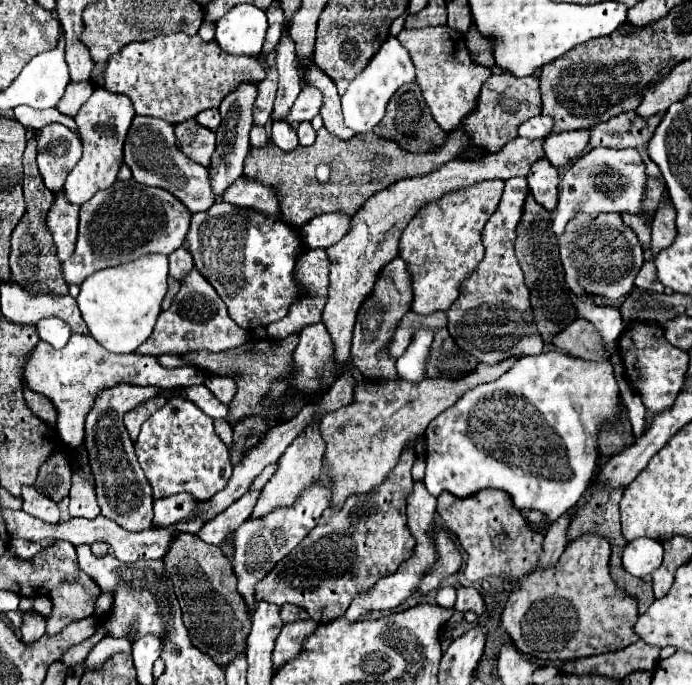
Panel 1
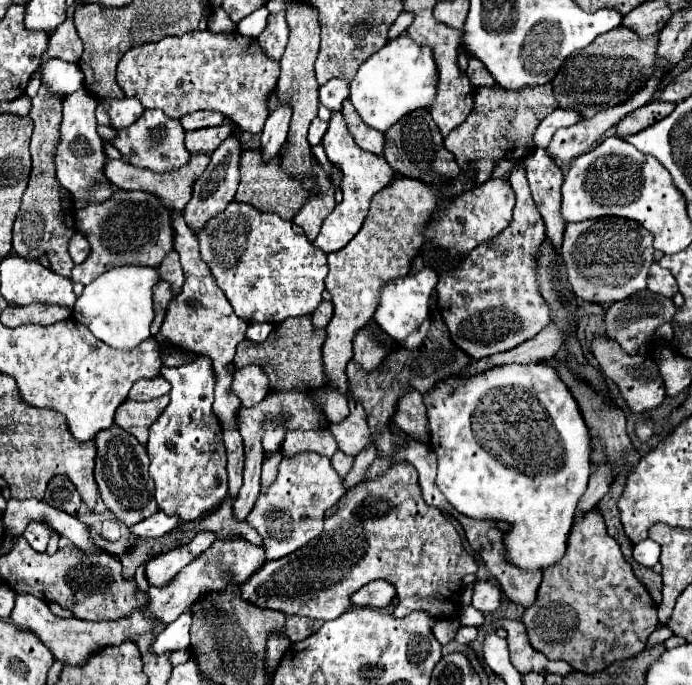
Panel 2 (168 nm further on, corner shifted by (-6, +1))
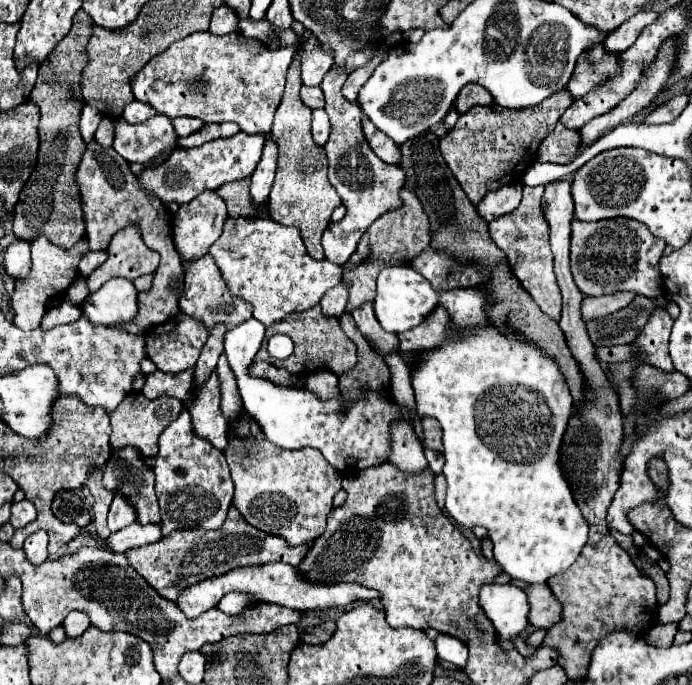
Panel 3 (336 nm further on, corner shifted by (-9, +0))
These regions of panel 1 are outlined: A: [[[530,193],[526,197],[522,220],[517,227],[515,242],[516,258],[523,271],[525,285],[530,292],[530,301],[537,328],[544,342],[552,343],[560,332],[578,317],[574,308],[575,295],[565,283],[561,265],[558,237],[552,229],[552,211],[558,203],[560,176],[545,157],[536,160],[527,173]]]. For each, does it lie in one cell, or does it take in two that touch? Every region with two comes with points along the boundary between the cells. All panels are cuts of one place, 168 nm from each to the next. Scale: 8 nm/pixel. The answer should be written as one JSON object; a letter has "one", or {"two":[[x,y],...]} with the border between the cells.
{"A":{"two":[[529,193],[542,207],[551,213]]}}

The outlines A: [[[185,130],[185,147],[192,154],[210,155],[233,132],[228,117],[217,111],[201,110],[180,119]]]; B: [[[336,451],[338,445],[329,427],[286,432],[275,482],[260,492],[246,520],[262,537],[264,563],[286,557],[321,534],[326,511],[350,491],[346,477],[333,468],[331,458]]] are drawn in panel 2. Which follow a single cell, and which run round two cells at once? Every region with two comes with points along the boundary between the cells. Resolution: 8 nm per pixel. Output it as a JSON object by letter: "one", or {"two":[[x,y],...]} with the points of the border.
{"A":{"two":[[228,123],[187,130],[185,132]]},"B":{"two":[[282,456],[290,457],[300,452],[313,451],[330,458]]}}

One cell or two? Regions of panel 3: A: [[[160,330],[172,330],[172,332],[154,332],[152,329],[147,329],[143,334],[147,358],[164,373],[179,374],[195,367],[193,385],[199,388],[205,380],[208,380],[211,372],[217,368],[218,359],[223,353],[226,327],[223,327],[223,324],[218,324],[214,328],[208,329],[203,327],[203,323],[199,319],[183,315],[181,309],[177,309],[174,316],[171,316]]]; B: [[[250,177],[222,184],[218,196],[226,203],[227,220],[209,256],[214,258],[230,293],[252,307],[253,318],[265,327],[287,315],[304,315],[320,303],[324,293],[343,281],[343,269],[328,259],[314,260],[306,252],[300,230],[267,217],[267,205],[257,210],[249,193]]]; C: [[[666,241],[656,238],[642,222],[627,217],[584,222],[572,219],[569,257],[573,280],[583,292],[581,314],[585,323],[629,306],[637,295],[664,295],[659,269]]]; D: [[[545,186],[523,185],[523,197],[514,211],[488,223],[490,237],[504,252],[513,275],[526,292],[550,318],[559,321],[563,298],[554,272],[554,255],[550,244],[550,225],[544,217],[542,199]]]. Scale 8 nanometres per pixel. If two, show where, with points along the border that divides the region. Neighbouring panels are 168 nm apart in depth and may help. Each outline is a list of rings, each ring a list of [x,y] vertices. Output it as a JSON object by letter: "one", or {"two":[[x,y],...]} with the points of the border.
{"A":{"two":[[210,329],[199,351],[195,366]]},"B":{"two":[[265,216],[256,214],[250,218],[227,217]]},"C":{"two":[[637,294],[628,290],[618,290],[609,294],[583,297]]},"D":"one"}

